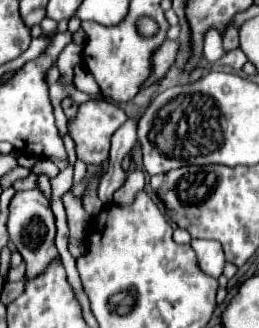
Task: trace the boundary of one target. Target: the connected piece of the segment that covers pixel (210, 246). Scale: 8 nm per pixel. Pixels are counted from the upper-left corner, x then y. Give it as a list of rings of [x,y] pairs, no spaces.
[[[192,240],[192,248],[196,252],[196,260],[202,272],[206,272],[212,278],[218,278],[224,268],[224,254],[222,246],[214,240]]]

